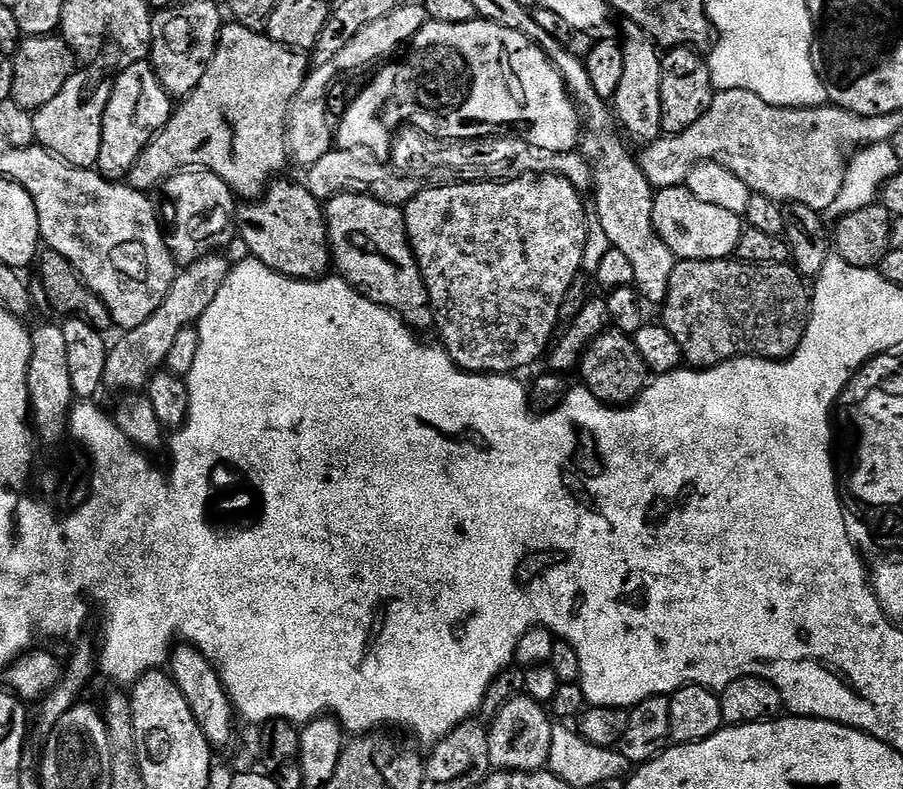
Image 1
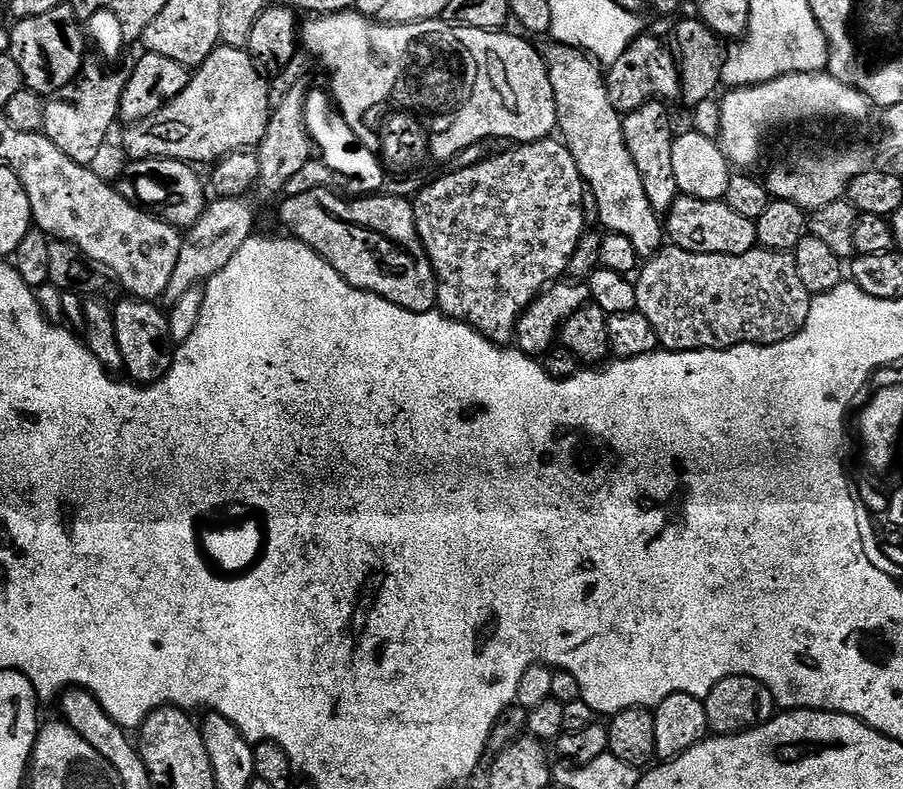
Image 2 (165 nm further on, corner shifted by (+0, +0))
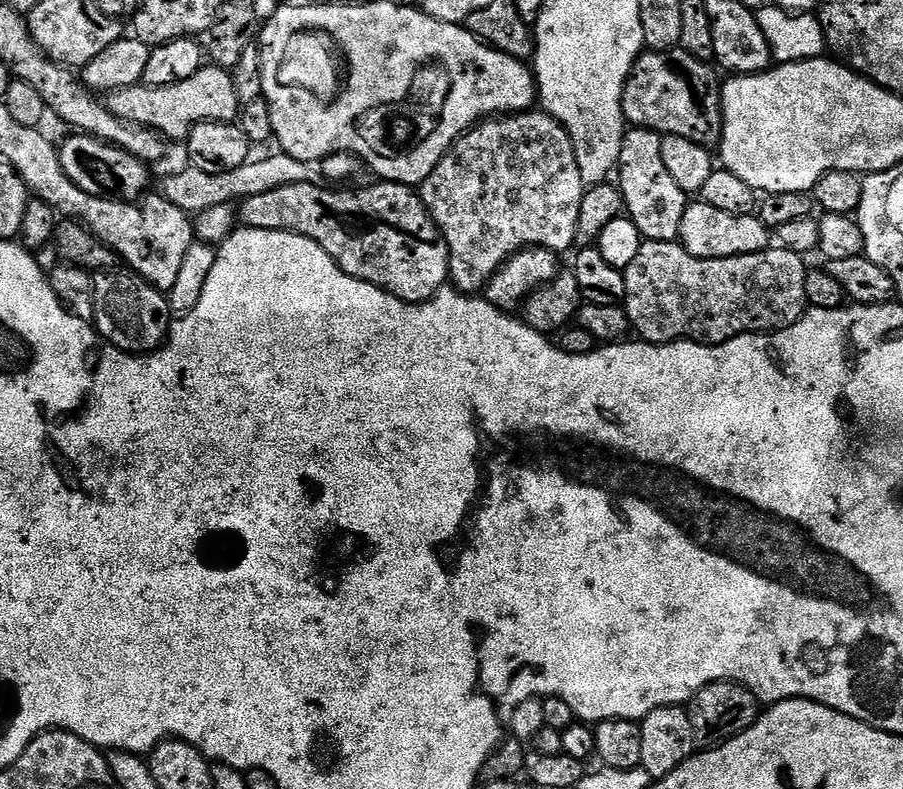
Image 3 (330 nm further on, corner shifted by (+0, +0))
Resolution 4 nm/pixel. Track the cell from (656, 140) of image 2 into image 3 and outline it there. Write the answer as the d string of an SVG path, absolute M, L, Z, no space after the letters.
M635 126L625 131L618 165L619 176L618 189L623 196L626 215L634 222L634 226L638 226L644 239L679 241L682 214L686 214L690 196L682 190L682 186L678 186L678 182L674 182L670 170L666 170L666 162L662 162L661 133Z

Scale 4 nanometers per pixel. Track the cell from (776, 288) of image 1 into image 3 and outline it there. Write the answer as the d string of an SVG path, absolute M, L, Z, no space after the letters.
M645 240L634 262L623 269L626 298L622 307L631 331L650 344L679 344L682 340L689 340L691 344L725 344L739 336L781 332L797 324L809 307L806 274L810 268L804 265L804 260L801 253L779 246L769 246L754 254L703 260L690 254L679 242Z

